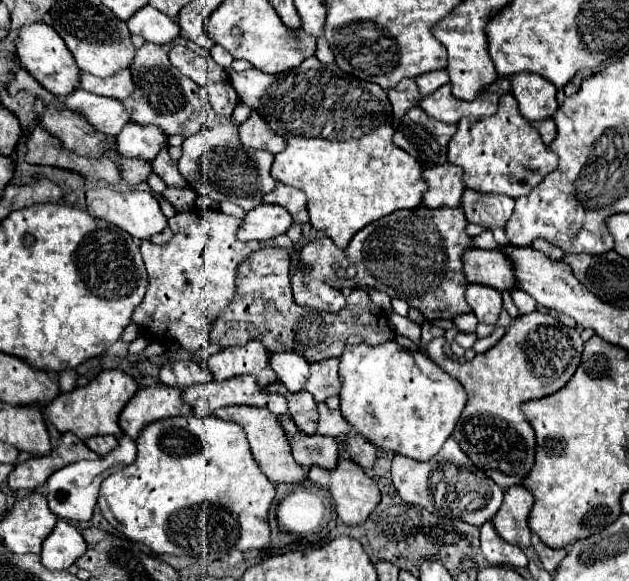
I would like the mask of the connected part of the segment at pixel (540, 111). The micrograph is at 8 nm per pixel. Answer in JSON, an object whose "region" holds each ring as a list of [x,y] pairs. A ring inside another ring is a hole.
{"region":[[[518,73],[510,77],[510,85],[512,95],[520,105],[520,113],[528,121],[542,121],[556,113],[556,87],[550,85],[550,81],[546,81],[544,77],[532,73]]]}

